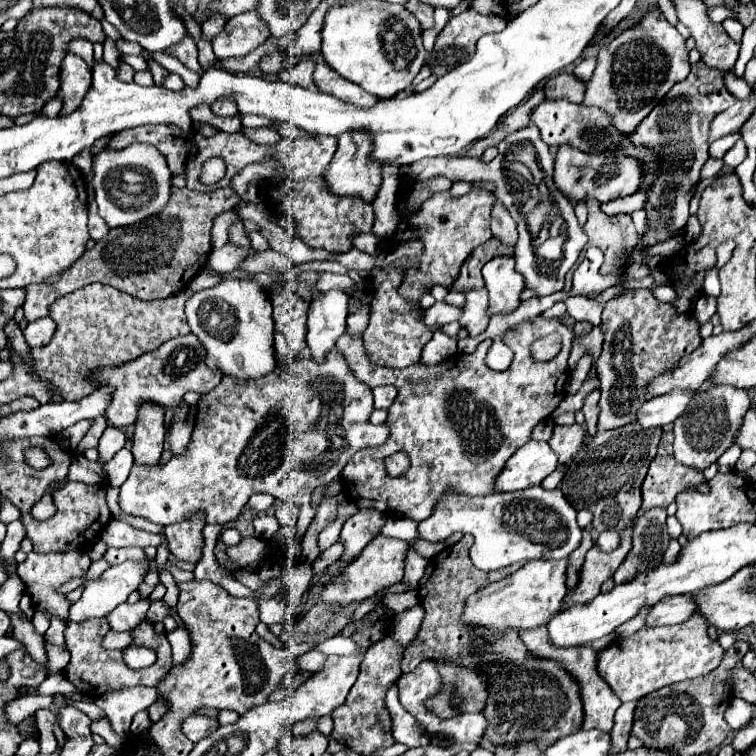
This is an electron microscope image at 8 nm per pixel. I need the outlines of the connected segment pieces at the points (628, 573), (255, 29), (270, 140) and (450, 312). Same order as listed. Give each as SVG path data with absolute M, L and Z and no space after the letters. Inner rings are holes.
M648 510L634 526L632 550L614 574L614 582L628 582L636 574L648 574L662 562L662 554L668 548L670 536L666 532L666 510Z
M238 14L230 18L226 28L214 38L212 48L218 60L224 58L240 58L250 54L270 36L268 26L258 18L258 14Z
M242 128L242 134L258 144L274 144L280 138L280 134L270 128Z
M436 302L432 308L426 310L426 326L434 328L434 326L444 326L444 324L450 324L450 322L458 322L460 320L460 314L462 314L462 308L458 306L450 306L446 302Z

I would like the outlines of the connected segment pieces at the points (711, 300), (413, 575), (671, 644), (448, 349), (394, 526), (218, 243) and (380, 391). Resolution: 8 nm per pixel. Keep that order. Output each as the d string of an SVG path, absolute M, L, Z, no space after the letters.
M702 294L694 306L694 318L698 320L698 324L706 324L714 314L716 314L716 298Z
M410 548L408 556L406 556L406 574L404 574L404 582L410 586L410 588L416 588L418 580L422 578L424 574L424 568L426 568L428 560L424 560L414 548Z
M694 613L690 620L674 626L644 626L630 640L616 638L600 654L598 674L608 682L620 702L632 702L666 684L704 676L720 666L725 650L710 638L708 624L702 614Z
M436 330L432 340L424 346L424 364L440 364L444 358L452 358L452 354L456 354L456 340Z
M390 516L382 528L382 534L414 542L418 534L418 523L410 518L404 518L404 516L396 518L396 520L394 520L394 516Z
M228 210L220 216L216 216L216 222L212 226L212 246L214 248L222 248L228 242L228 230L238 220L240 220L240 216L234 210Z
M376 386L374 390L374 408L390 408L396 400L396 386Z

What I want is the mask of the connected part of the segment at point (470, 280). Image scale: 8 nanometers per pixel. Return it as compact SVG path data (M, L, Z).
M492 238L484 244L480 244L470 256L468 260L464 262L458 278L454 280L454 286L452 286L452 292L468 292L468 290L476 290L476 288L484 288L484 280L482 280L482 266L498 256L498 254L512 254L512 250L508 250L508 246L504 246L500 240Z

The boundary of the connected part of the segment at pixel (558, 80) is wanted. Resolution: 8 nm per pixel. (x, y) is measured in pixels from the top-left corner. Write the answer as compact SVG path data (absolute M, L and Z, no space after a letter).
M568 72L552 76L544 86L546 98L564 98L568 102L582 102L584 90L586 90L584 82L580 82L578 78L574 78L574 74Z

